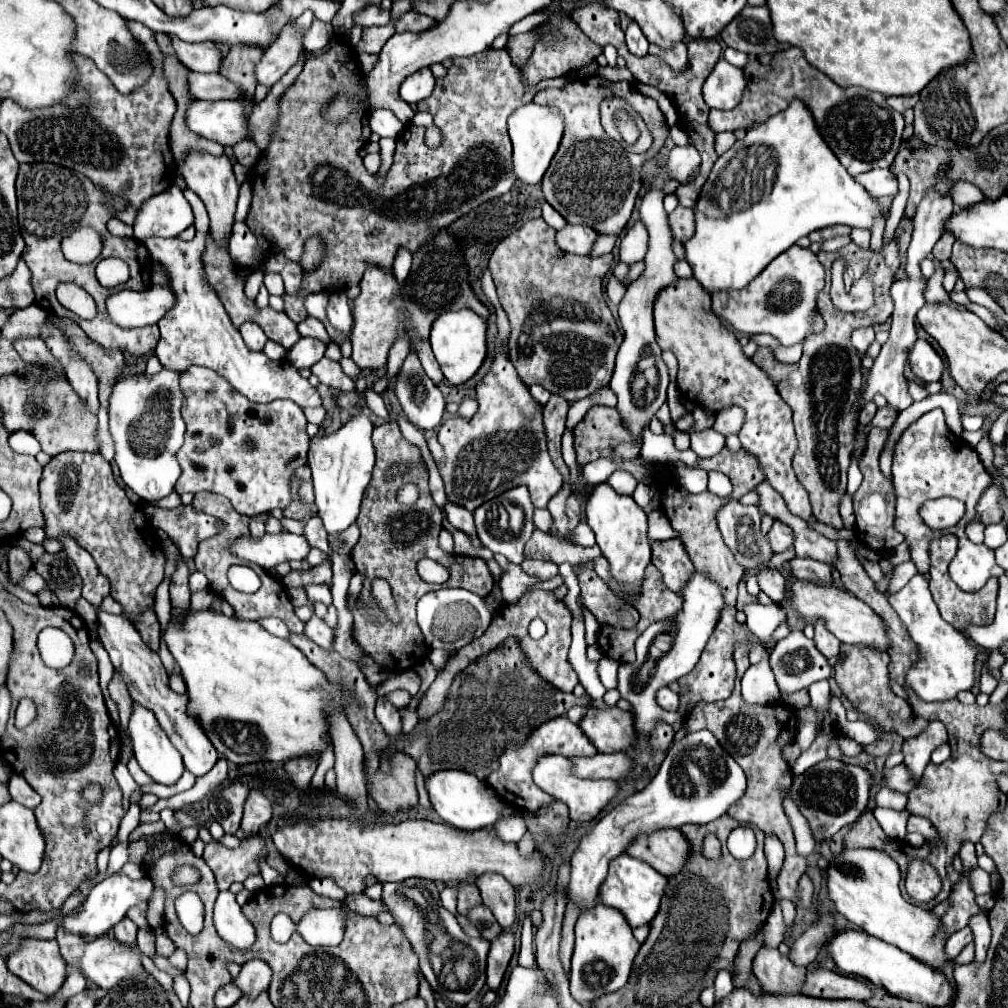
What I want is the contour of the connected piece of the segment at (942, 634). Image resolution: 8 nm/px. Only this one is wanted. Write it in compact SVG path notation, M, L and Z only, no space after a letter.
M914 575L906 587L902 587L898 593L888 595L890 605L896 609L900 619L904 621L910 639L916 643L920 657L918 661L908 669L906 673L906 685L922 699L928 703L934 701L946 701L946 699L956 699L960 691L972 689L976 685L976 661L982 651L992 655L990 649L984 649L964 637L960 631L956 631L950 623L946 623L938 607L930 595L928 581L924 575Z

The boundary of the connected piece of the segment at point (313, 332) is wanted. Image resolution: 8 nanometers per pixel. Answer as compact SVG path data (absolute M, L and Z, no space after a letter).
M308 317L302 323L298 323L298 333L302 337L316 337L316 339L322 339L324 343L330 343L330 337L326 333L324 323L318 321L318 319L314 319L314 317Z

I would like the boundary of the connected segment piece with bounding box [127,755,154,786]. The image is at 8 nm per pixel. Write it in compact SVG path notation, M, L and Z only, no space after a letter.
M132 755L129 762L127 763L127 768L129 770L129 773L139 786L154 783L154 781L152 781L152 779L148 777L148 775L146 775L144 771L142 771L134 755Z

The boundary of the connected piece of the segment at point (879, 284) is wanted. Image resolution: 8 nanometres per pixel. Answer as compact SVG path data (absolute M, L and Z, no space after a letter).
M892 237L890 243L882 243L882 249L878 253L874 253L872 249L860 249L858 245L850 243L836 253L824 253L824 251L818 253L818 259L826 269L826 277L830 277L830 265L840 253L848 259L848 265L860 267L860 261L868 265L876 283L876 305L864 313L842 313L836 311L830 301L818 301L818 311L826 321L826 329L806 339L804 353L798 363L794 365L778 363L772 357L768 347L758 347L752 357L752 363L768 373L768 377L776 383L780 397L794 411L794 427L798 437L794 471L810 495L812 517L834 529L844 527L842 517L838 513L838 505L846 491L846 471L850 465L856 407L862 391L862 373L860 373L862 355L858 355L850 345L850 335L856 327L878 325L892 315L894 305L888 289L894 281L892 275L900 267L900 259L902 259L898 249L898 237Z

